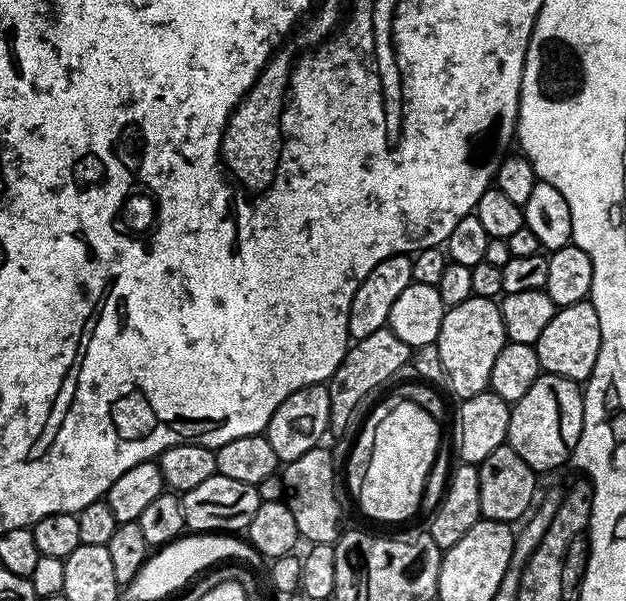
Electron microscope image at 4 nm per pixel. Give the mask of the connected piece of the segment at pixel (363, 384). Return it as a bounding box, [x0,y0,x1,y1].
[326,327,413,436]

